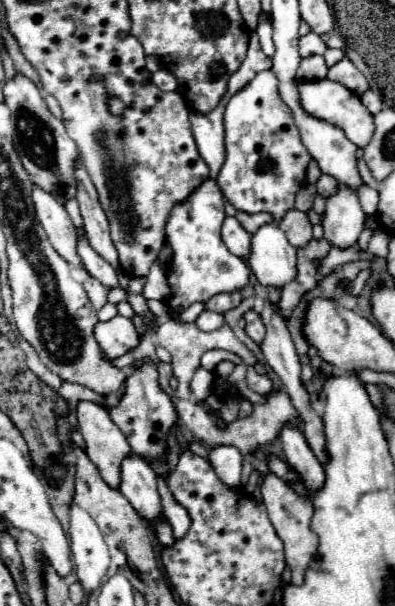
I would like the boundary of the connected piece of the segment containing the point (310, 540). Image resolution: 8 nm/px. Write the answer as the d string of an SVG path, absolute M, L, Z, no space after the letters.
M274 473L264 475L260 489L262 489L262 501L268 509L270 523L284 543L286 565L292 571L292 585L302 585L306 565L310 565L310 561L314 559L314 553L318 549L318 535L310 529L310 521L312 521L312 515L314 515L314 505L310 501L310 497L304 497L304 495L296 493L286 481L276 477Z

